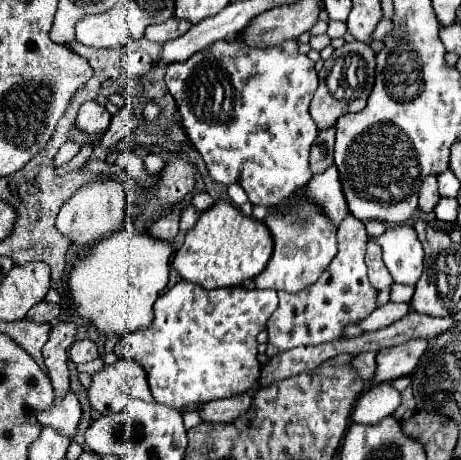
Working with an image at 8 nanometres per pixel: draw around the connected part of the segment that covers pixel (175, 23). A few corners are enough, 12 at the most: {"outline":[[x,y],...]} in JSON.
{"outline":[[169,17],[145,29],[145,39],[165,43],[181,37],[189,21]]}

